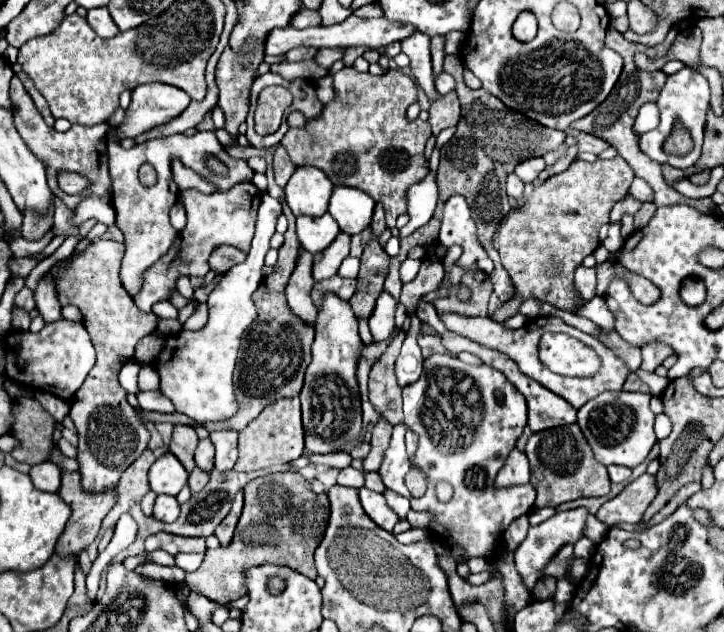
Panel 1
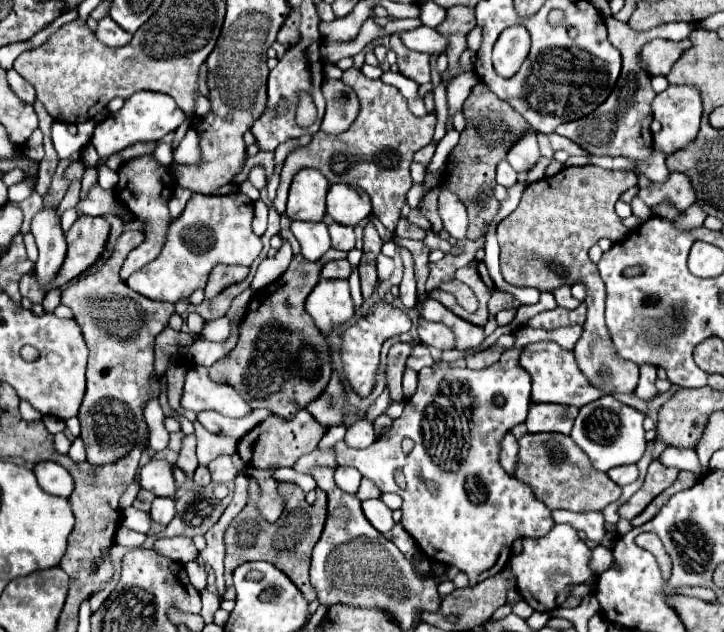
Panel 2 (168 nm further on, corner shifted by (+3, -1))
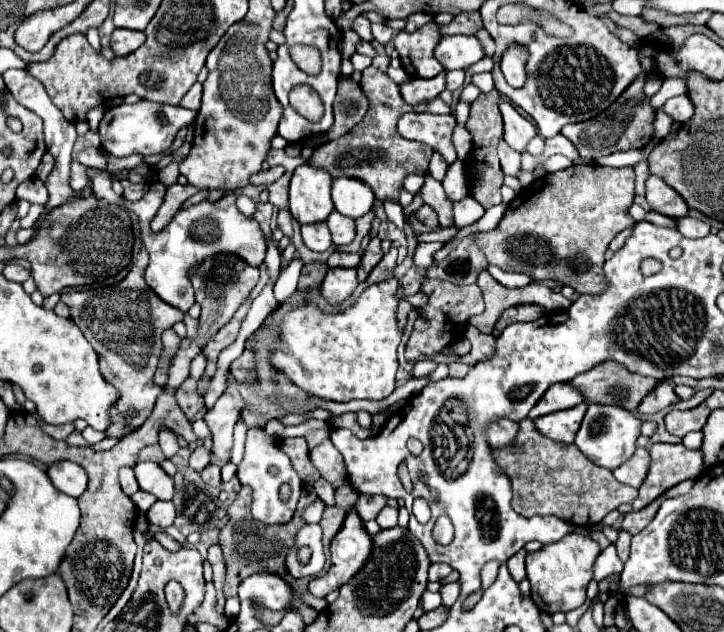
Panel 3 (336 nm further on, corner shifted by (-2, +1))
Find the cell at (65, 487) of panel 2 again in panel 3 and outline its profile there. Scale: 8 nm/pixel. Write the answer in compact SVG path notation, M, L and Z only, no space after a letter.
M59 461L49 467L49 477L53 485L69 497L79 497L87 489L87 473L81 465L71 461Z

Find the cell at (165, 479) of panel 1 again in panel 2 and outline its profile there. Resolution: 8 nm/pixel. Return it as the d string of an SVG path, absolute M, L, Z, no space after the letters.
M152 459L140 471L140 485L142 489L152 491L156 497L174 497L176 495L176 481L174 481L174 467L168 461Z

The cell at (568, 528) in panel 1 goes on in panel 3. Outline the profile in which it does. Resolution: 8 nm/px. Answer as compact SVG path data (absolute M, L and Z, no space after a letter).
M569 533L561 541L545 545L541 551L527 555L527 579L531 581L531 599L543 613L567 613L585 603L585 591L593 579L593 563L601 553L599 545L579 533Z

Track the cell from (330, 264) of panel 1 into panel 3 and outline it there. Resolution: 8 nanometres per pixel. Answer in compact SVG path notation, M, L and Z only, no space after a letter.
M333 211L327 217L327 225L329 225L329 231L333 235L335 245L347 245L347 243L353 241L353 237L355 237L355 221L351 217L345 217L345 215Z

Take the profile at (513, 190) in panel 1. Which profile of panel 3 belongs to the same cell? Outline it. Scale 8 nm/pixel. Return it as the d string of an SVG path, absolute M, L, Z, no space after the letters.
M503 139L499 141L499 161L501 161L501 167L503 167L503 173L505 175L517 175L519 169L521 169L521 155L511 149Z

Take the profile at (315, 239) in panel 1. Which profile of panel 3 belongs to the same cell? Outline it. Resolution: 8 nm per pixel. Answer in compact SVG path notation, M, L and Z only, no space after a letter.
M325 223L303 225L301 227L301 235L303 235L303 243L311 251L325 251L325 249L329 249L333 245L331 235L329 235L329 227Z

